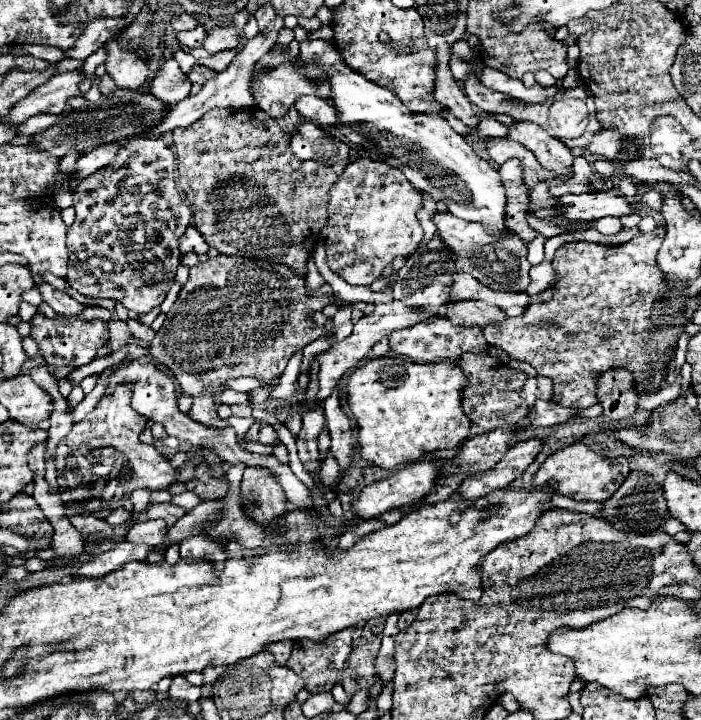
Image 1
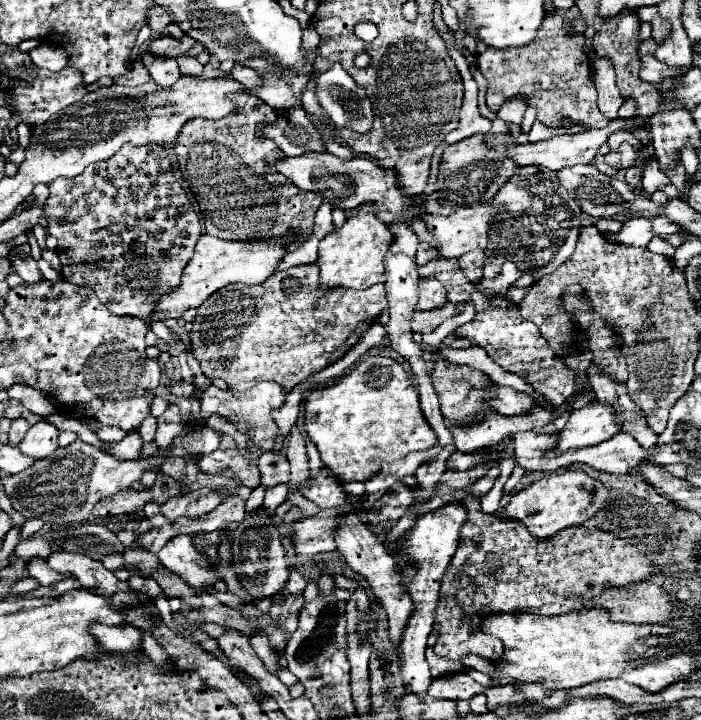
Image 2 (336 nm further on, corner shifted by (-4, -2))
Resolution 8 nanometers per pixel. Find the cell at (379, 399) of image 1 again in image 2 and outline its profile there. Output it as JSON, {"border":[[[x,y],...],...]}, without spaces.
{"border":[[[369,357],[339,383],[307,393],[305,429],[317,445],[323,465],[341,481],[367,481],[377,475],[379,465],[437,445],[437,435],[423,417],[413,377],[391,357]]]}

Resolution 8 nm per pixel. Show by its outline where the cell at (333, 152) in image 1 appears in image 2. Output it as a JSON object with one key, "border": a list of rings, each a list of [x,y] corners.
{"border":[[[301,105],[287,109],[287,115],[279,115],[273,125],[263,127],[259,133],[267,139],[273,139],[287,157],[299,157],[309,151],[327,151],[325,143],[321,141],[319,129],[307,117]]]}

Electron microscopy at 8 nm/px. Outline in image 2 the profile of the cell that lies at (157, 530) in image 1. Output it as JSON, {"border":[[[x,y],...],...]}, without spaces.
{"border":[[[177,535],[169,539],[157,557],[169,571],[181,575],[193,589],[205,591],[205,587],[213,585],[219,577],[209,571],[209,561],[193,547],[189,535]]]}

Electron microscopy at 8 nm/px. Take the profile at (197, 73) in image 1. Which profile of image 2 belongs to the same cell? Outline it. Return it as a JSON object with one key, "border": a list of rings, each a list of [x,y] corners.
{"border":[[[183,55],[183,57],[177,57],[177,61],[179,61],[179,69],[183,75],[199,75],[203,71],[203,65],[195,57]]]}

